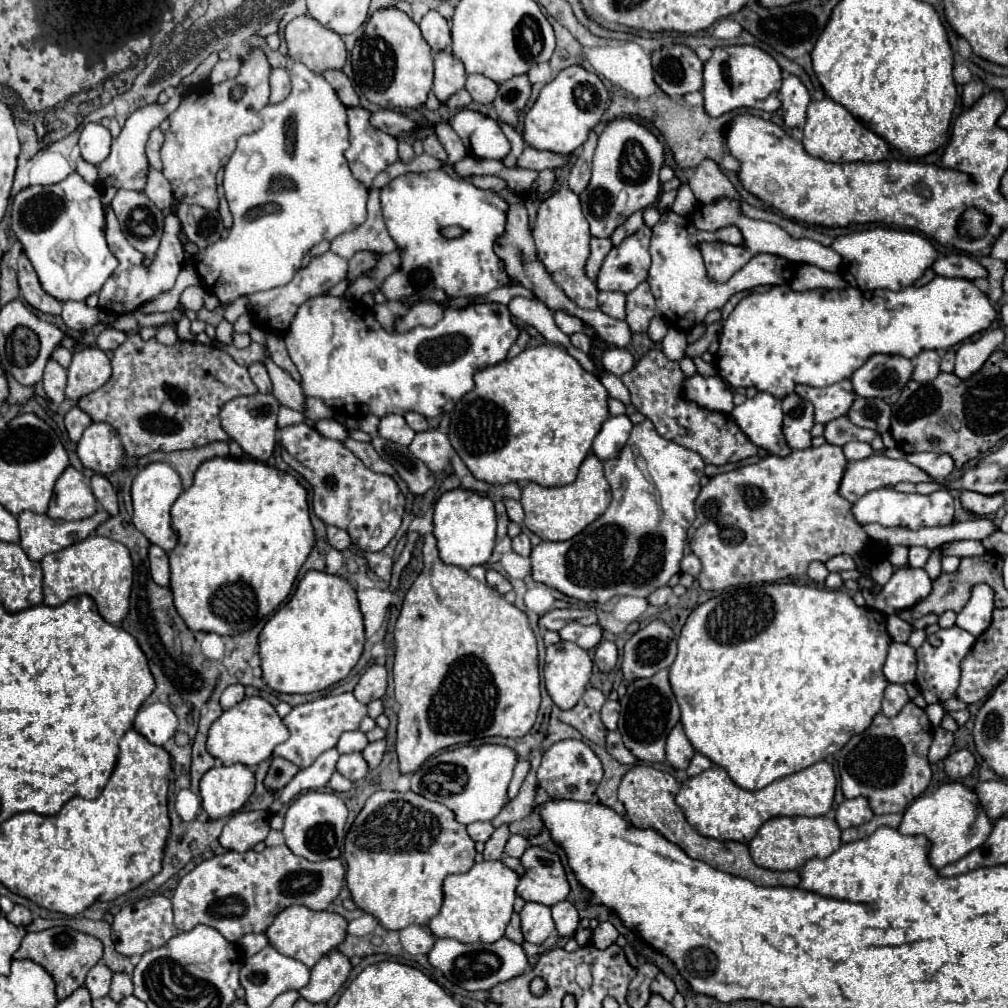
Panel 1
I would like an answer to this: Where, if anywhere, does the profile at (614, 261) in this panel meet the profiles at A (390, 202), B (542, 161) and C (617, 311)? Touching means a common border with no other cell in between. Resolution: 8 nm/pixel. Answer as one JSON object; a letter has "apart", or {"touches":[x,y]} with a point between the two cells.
{"A":"apart","B":"apart","C":{"touches":[613,290]}}

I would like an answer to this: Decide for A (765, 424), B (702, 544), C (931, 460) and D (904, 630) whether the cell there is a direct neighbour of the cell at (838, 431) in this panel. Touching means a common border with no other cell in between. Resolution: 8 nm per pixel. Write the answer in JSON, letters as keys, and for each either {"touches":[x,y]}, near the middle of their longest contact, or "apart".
{"A":"apart","B":{"touches":[833,444]},"C":"apart","D":"apart"}

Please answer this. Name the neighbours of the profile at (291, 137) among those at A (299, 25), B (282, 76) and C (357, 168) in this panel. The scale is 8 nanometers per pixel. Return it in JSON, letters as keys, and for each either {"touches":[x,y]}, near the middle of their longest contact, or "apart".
{"A":{"touches":[307,67]},"B":{"touches":[290,89]},"C":{"touches":[346,149]}}

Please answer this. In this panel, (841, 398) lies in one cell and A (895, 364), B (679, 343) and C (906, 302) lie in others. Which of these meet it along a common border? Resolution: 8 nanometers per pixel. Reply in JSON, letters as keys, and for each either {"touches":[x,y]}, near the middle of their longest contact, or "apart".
{"A":{"touches":[853,388]},"B":"apart","C":{"touches":[819,387]}}

